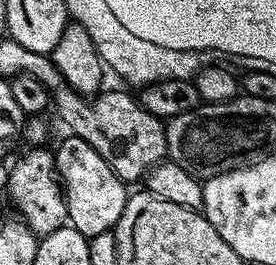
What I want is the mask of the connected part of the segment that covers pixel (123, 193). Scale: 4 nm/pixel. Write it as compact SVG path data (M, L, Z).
M68 135L65 138L60 146L55 147L54 154L56 171L68 208L67 224L86 238L115 230L130 196L129 186L118 175L114 175L106 159L102 159L102 155L98 155L98 151L90 147L90 143L86 143L81 137Z

